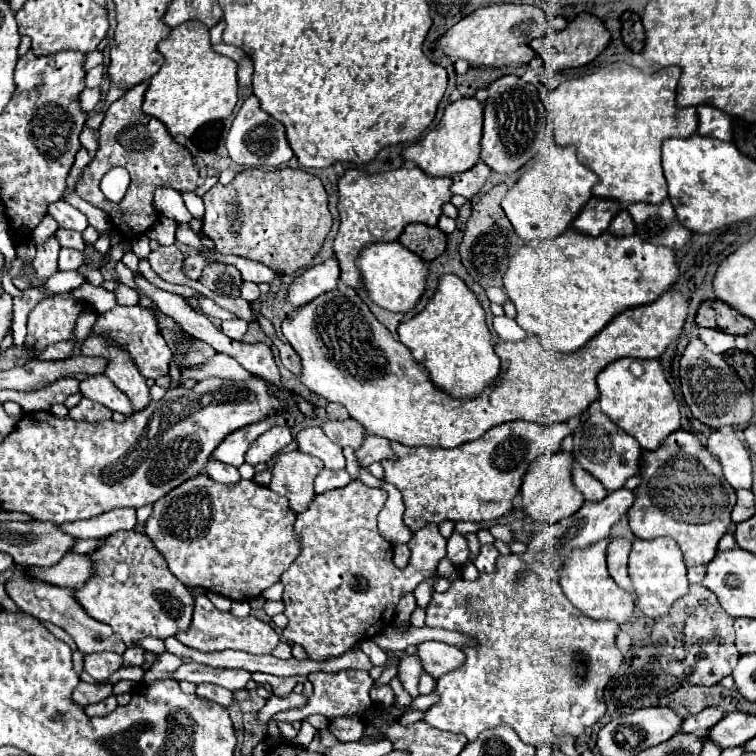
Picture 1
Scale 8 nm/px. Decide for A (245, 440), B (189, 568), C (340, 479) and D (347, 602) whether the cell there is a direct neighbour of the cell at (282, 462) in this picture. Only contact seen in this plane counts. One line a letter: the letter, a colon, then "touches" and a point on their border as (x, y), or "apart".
A: apart
B: touches (285, 497)
C: touches (314, 479)
D: touches (307, 506)

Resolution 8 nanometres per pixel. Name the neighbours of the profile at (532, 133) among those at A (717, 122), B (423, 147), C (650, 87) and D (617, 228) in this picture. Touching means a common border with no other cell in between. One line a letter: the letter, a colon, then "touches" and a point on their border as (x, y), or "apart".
A: apart
B: touches (482, 132)
C: touches (547, 111)
D: apart

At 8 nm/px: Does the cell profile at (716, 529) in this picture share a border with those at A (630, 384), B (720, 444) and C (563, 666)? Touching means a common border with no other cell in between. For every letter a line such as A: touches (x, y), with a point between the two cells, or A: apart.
A: touches (664, 443)
B: touches (720, 466)
C: touches (634, 502)

